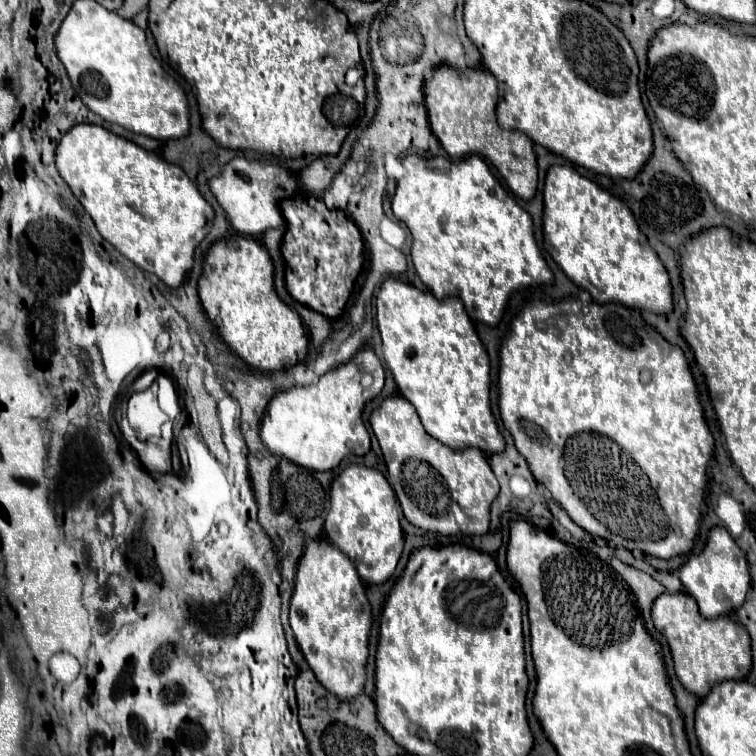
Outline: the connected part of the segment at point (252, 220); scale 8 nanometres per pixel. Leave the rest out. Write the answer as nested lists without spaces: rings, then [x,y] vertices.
[[[244,156],[234,158],[224,168],[224,172],[212,180],[212,194],[222,206],[230,230],[238,236],[250,236],[250,238],[260,238],[266,230],[282,228],[284,220],[282,214],[278,212],[278,204],[280,200],[292,196],[294,192],[296,192],[296,178],[288,170],[276,164],[246,160]]]

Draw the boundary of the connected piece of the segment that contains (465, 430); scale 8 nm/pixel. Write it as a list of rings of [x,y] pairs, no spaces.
[[[388,278],[382,282],[376,296],[376,322],[382,336],[386,366],[390,368],[400,394],[416,408],[424,430],[452,448],[476,446],[484,452],[502,452],[504,438],[500,436],[490,410],[490,362],[462,300],[456,296],[438,300],[432,292]]]

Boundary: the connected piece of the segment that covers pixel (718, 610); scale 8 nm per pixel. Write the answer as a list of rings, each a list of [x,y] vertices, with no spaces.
[[[714,526],[706,540],[706,546],[700,554],[690,556],[678,572],[680,582],[688,590],[688,594],[698,602],[700,614],[704,618],[716,618],[740,608],[746,600],[750,588],[750,574],[746,554],[738,548],[734,538],[728,534],[724,526]]]

